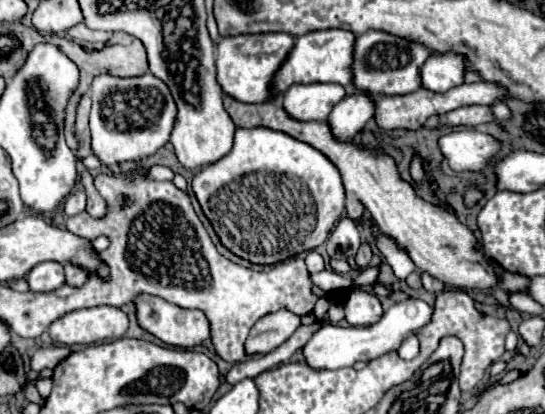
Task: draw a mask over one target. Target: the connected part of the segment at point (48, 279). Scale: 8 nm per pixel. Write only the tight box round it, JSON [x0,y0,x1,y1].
[27,262,65,292]

